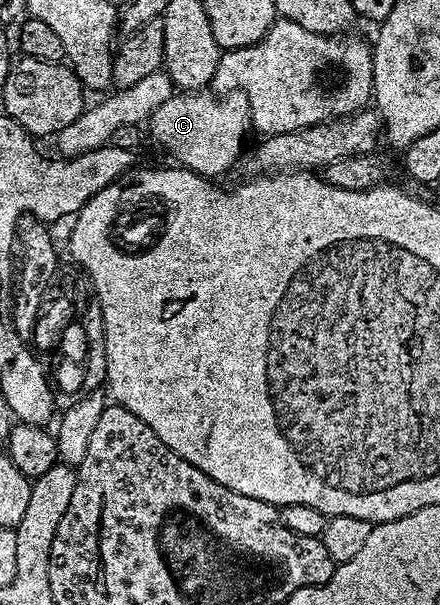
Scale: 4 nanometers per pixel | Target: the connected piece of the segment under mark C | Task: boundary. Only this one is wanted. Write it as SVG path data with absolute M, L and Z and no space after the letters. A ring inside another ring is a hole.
M180 91L162 107L152 112L150 126L156 141L165 145L183 168L200 176L216 179L219 173L235 166L245 152L244 136L252 129L252 112L248 96L239 91L228 91L215 97L212 91Z

